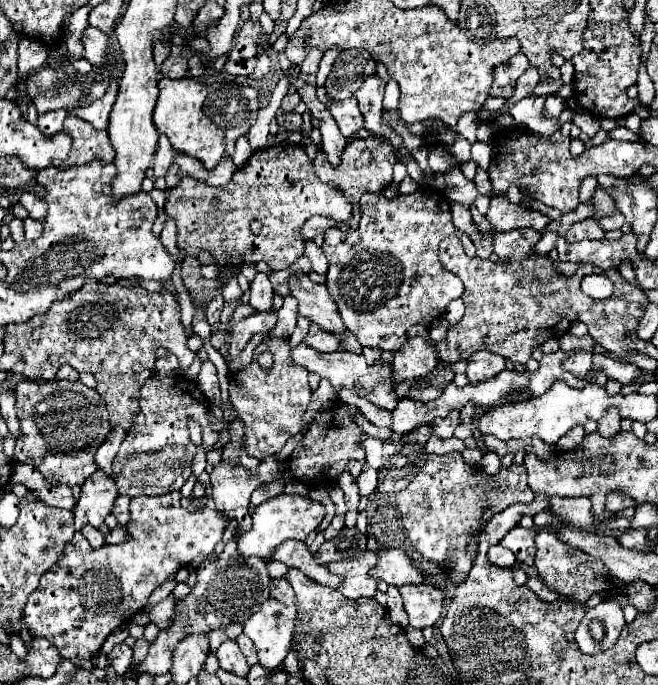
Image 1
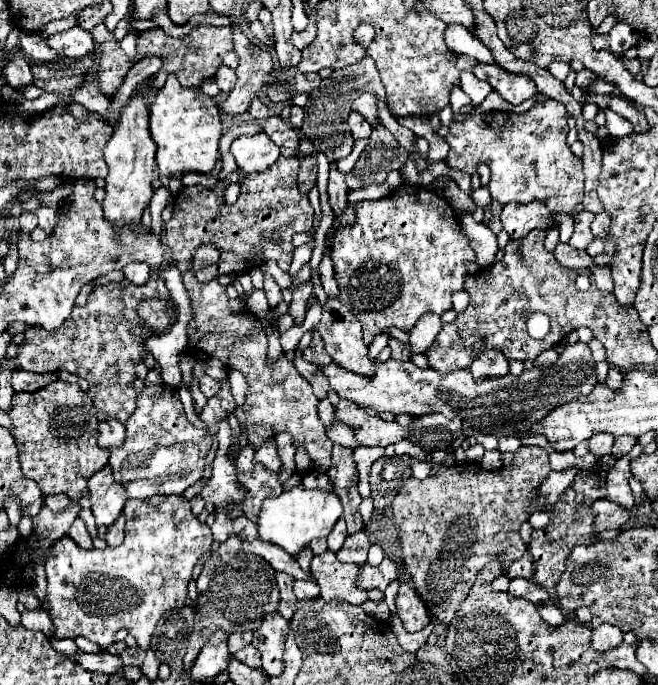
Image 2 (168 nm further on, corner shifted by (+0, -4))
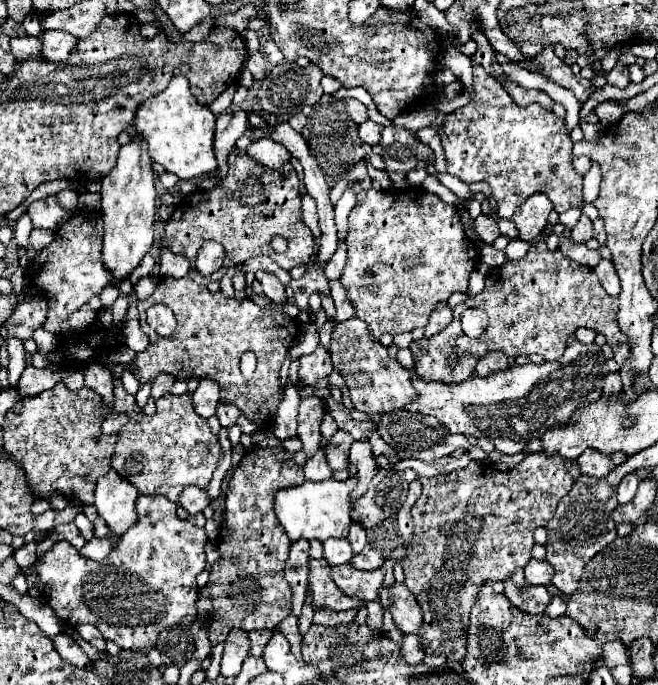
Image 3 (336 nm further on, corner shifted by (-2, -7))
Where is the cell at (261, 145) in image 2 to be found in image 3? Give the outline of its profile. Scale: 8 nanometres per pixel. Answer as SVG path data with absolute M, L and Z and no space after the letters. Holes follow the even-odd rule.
M271 137L255 139L247 147L247 155L267 169L281 169L281 165L285 161L289 161L289 157L291 157L291 153L281 143L273 141Z

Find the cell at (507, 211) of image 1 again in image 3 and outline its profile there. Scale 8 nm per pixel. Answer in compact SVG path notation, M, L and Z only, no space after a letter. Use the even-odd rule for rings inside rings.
M543 193L531 195L511 217L511 221L515 223L515 227L519 231L519 239L523 239L523 241L535 239L541 233L543 225L547 223L551 209L553 209L553 205L551 205L549 197L545 197Z

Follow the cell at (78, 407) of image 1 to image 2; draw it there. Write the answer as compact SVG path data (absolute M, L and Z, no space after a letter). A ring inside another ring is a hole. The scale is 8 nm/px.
M51 382L37 392L17 392L9 410L11 434L19 448L23 476L37 482L47 494L67 494L73 502L87 496L87 480L103 470L109 450L97 446L97 416L91 398L79 384Z

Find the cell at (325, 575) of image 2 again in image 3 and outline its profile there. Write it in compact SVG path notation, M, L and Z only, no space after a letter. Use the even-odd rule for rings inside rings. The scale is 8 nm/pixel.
M311 559L309 561L309 585L313 591L313 607L329 607L333 611L349 611L363 605L363 601L357 601L353 597L347 597L341 593L341 589L335 585L333 577L329 575L331 565L327 565L327 559Z

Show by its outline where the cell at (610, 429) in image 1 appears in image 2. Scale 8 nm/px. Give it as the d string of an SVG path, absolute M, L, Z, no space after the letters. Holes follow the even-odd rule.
M597 434L593 438L589 438L589 452L603 458L607 454L611 454L611 446L613 446L613 436L611 434Z

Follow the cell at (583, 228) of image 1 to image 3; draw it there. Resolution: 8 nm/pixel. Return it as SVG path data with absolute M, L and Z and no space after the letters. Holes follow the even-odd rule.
M581 215L579 223L571 229L571 239L575 243L587 243L591 239L591 219L587 215Z

